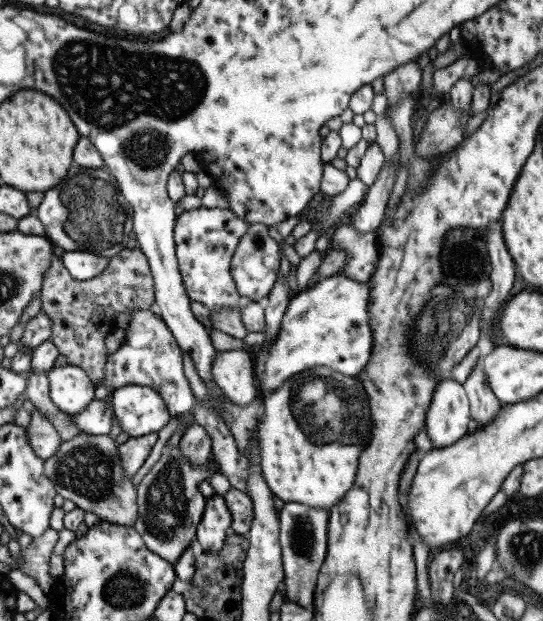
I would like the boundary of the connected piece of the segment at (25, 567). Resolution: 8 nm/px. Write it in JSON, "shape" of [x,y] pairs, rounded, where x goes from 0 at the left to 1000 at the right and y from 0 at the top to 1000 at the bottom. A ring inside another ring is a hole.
{"shape":[[[87,850],[76,865],[61,866],[46,884],[35,887],[39,903],[29,905],[29,916],[61,931],[81,955],[98,945],[98,934],[88,924],[88,907],[105,870],[105,857]]]}

